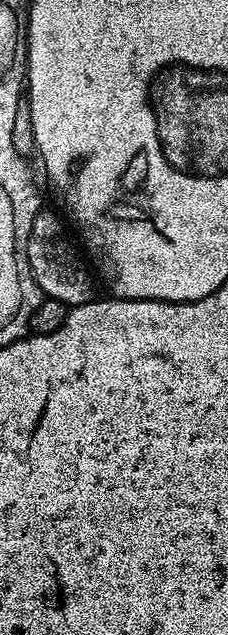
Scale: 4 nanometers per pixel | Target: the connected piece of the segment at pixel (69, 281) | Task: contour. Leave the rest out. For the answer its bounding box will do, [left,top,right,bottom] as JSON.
[27,208,94,308]

